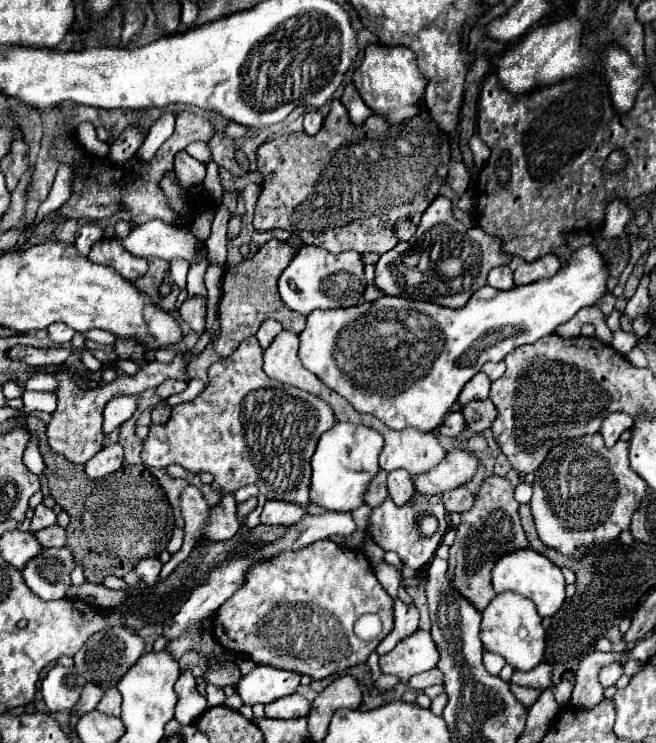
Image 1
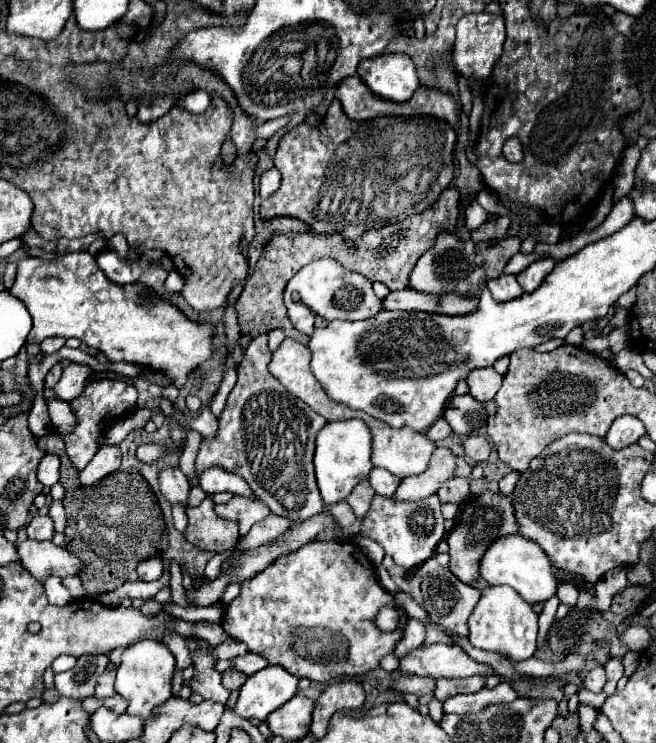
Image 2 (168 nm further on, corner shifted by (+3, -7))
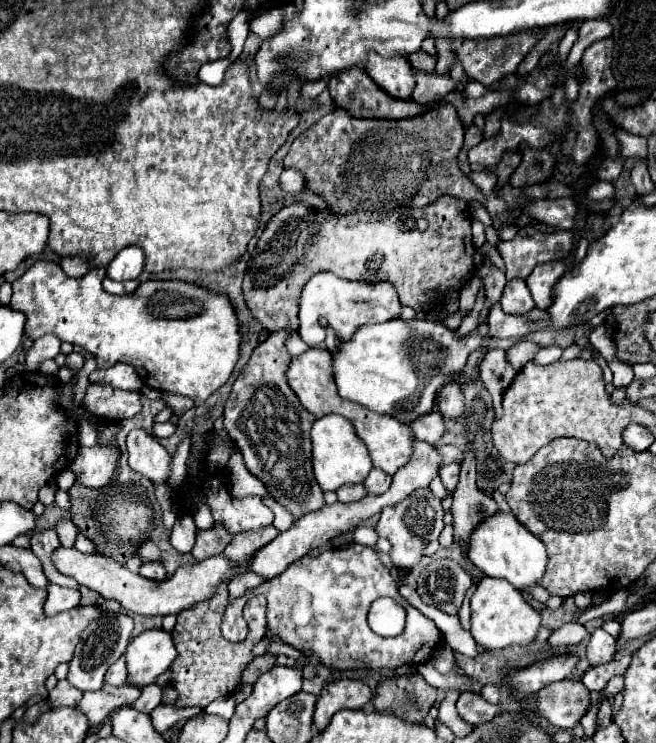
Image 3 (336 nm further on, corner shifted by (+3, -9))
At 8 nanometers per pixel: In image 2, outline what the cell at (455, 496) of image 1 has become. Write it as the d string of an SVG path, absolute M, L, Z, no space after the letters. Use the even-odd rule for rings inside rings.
M453 477L449 479L439 491L437 491L441 503L453 503L453 505L463 505L469 499L469 479Z

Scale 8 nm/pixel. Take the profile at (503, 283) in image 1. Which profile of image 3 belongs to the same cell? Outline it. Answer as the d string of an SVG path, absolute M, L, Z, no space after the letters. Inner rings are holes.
M515 279L505 285L503 297L501 297L501 307L505 313L511 313L511 315L525 315L535 307L525 281Z

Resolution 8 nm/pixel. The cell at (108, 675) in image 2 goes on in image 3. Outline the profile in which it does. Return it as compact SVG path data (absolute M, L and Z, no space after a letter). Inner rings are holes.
M123 655L107 669L105 683L109 683L109 685L123 685L123 683L127 683L127 663L125 663Z

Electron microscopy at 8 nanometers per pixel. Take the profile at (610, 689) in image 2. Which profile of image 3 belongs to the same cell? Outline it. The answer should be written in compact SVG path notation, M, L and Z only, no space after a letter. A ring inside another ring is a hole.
M613 699L601 703L597 713L597 727L607 727L611 723L611 705L613 705Z

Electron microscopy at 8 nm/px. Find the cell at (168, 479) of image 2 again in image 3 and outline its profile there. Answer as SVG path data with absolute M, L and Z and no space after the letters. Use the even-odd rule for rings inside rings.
M133 429L127 435L129 467L155 483L165 483L169 477L171 455L167 449L143 429Z

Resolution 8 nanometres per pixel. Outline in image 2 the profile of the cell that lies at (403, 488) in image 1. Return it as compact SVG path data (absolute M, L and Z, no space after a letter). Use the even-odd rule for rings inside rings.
M373 469L373 473L369 475L369 483L371 483L371 487L375 489L377 495L391 499L395 495L401 479L395 477L395 475L391 475L385 469Z

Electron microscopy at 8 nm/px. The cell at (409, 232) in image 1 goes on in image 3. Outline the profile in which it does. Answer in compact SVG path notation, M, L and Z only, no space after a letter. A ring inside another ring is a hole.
M443 195L439 201L425 205L423 209L393 209L391 213L365 213L353 211L343 217L335 215L331 209L315 211L305 203L295 203L281 209L277 215L271 217L267 227L263 229L259 243L251 255L247 265L247 277L243 281L243 293L249 311L253 317L261 321L261 325L273 333L279 329L293 329L297 333L297 313L299 313L299 291L309 281L313 273L331 271L341 279L365 281L365 283L381 283L387 281L397 287L401 305L413 307L415 311L425 311L429 305L445 301L449 291L459 291L465 281L473 273L473 255L475 245L471 239L471 211L469 205L457 197ZM251 273L267 273L269 281L261 281L261 277L253 279Z

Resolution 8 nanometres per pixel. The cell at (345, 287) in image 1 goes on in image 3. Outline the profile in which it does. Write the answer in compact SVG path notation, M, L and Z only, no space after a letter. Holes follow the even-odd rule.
M315 273L301 293L301 311L299 311L299 337L309 345L321 345L325 341L327 327L333 327L341 341L349 341L353 333L367 323L385 323L401 317L401 303L395 293L395 287L389 283L359 283L347 281L333 273Z

